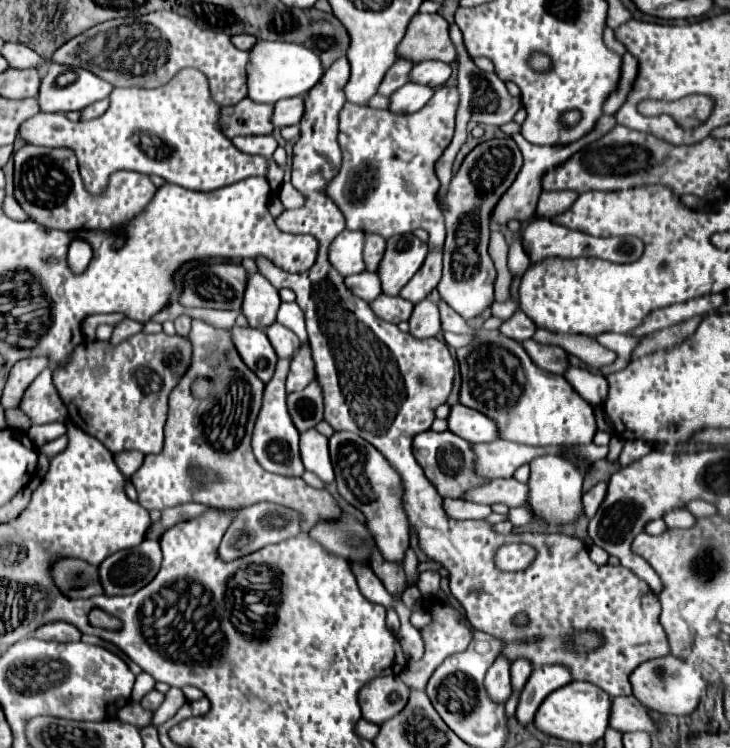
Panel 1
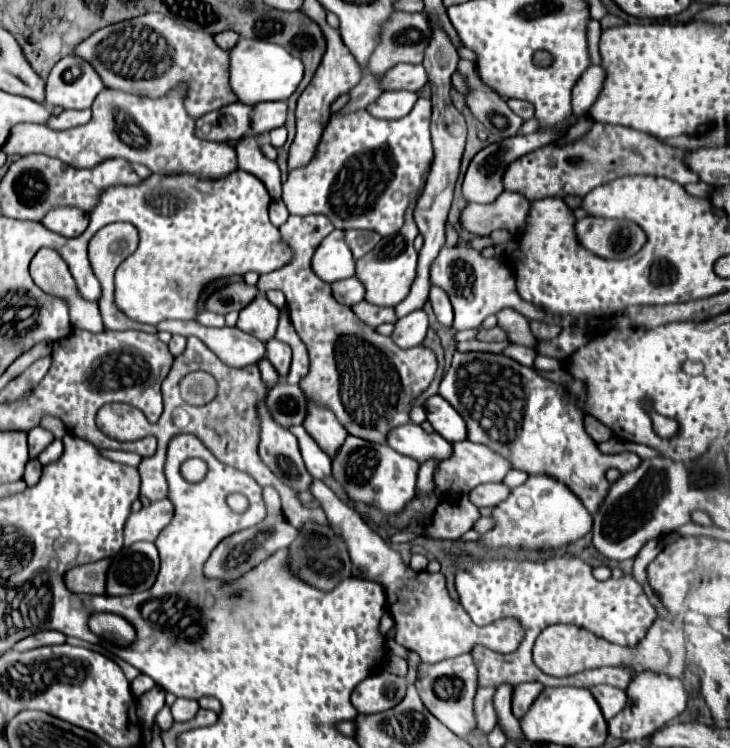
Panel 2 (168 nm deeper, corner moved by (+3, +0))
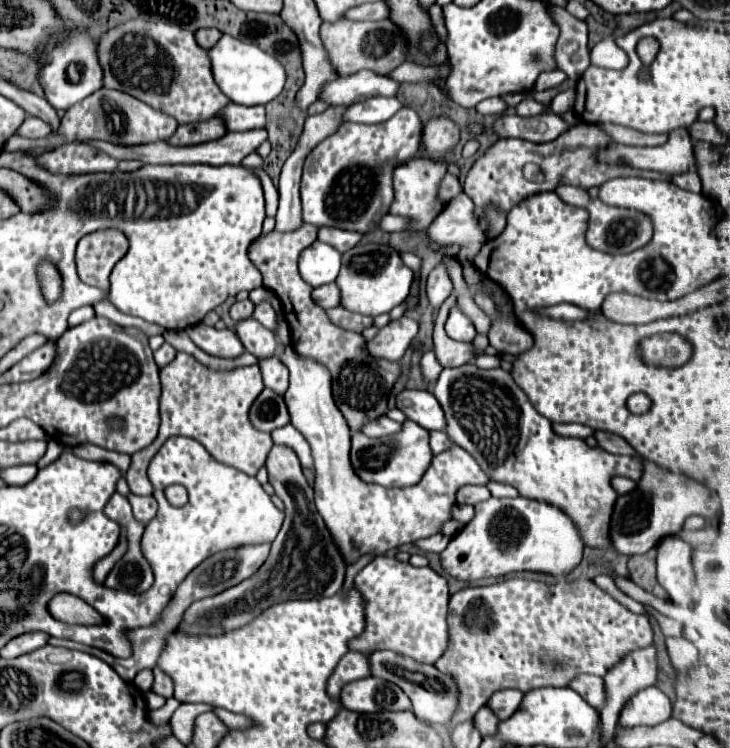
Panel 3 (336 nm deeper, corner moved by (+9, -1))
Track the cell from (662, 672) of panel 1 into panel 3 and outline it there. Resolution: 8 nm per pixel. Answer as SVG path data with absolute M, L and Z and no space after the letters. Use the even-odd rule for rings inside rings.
M646 687L628 699L624 705L618 727L638 727L638 725L658 725L672 715L672 703L664 691L658 687Z

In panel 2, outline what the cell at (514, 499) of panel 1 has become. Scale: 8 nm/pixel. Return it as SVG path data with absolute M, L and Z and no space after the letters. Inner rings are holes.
M502 482L500 484L480 484L470 492L470 500L472 504L476 504L478 508L482 506L496 506L502 500L506 500L510 494L510 488L506 488Z

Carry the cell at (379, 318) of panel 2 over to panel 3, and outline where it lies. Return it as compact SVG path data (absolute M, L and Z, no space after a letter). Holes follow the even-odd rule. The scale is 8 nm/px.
M336 307L336 309L328 309L328 317L332 319L332 323L344 327L344 329L352 329L352 331L364 331L366 327L370 327L374 323L372 317L348 311L344 307Z

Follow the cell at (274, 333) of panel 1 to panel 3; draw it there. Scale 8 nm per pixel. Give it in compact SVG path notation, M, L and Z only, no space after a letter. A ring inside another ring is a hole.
M274 355L274 357L266 357L260 359L260 369L262 369L262 379L264 385L272 391L280 391L280 395L284 395L284 391L288 389L288 367Z

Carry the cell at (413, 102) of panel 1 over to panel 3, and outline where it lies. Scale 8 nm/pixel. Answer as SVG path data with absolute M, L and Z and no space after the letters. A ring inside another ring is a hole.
M372 97L348 107L344 121L354 123L384 123L402 109L402 103L396 97Z

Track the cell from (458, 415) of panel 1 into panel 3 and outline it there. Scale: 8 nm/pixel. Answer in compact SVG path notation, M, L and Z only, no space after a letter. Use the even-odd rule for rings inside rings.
M406 389L398 395L396 405L410 421L416 421L428 431L446 431L446 417L430 391Z

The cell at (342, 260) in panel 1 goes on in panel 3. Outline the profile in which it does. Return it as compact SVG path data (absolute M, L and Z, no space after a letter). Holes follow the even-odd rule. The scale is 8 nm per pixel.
M324 241L312 243L312 247L306 247L300 255L300 275L312 287L336 281L340 267L342 253Z

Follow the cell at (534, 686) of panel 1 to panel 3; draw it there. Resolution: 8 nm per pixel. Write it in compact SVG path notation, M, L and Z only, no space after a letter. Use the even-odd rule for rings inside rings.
M502 689L502 691L496 691L496 695L492 695L492 699L488 701L488 707L494 709L494 713L500 719L508 719L520 707L522 697L524 693L518 689Z

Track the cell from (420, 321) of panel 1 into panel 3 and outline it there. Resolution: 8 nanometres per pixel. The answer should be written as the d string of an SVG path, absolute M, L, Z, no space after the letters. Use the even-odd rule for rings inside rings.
M404 315L382 327L378 335L372 341L368 341L368 351L372 351L374 357L398 361L410 347L416 333L418 333L418 323Z

